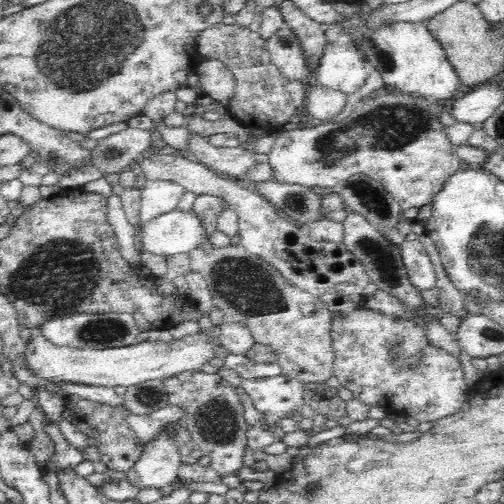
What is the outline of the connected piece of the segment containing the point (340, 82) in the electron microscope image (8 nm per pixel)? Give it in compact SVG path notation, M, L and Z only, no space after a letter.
M342 41L328 43L313 82L350 95L360 91L369 78L363 55Z

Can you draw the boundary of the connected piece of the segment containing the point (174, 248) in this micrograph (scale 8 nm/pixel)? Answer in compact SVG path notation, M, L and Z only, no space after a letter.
M172 210L142 226L142 248L154 256L187 254L203 240L203 228L191 211Z

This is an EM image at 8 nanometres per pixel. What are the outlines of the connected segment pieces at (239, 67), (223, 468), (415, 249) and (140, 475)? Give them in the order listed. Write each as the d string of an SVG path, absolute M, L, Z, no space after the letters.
M220 22L205 29L199 36L197 53L202 59L224 62L228 70L232 71L237 81L236 95L224 107L247 128L260 127L271 132L276 131L290 122L290 118L296 114L296 108L305 102L309 85L301 81L286 81L280 75L258 31Z
M202 370L184 371L163 379L167 404L184 410L182 419L190 431L192 440L204 455L210 456L210 466L220 475L236 476L244 468L247 428L244 405L236 388L230 386L221 376Z
M418 239L401 242L404 266L408 270L410 282L420 290L430 290L437 282L435 268Z
M158 434L150 442L144 444L140 458L125 472L125 479L138 491L146 490L146 488L158 490L172 484L178 478L180 466L180 453L177 451L173 436Z

